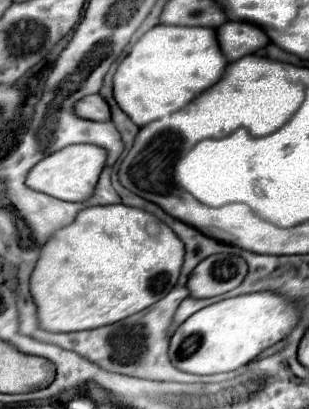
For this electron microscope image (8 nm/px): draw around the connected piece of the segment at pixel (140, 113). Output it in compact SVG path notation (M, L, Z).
M156 25L140 37L130 55L120 63L114 75L114 99L138 127L144 127L176 113L182 105L210 89L210 85L216 85L226 65L228 61L220 51L214 29Z

